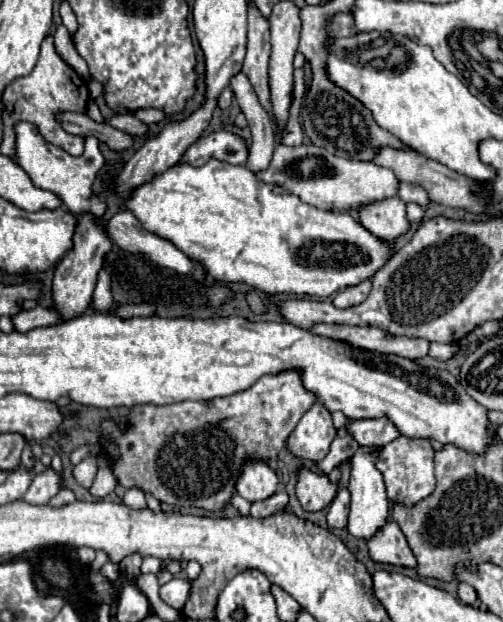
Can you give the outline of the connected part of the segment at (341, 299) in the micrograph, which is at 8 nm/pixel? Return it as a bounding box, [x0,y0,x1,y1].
[332,280,372,308]

